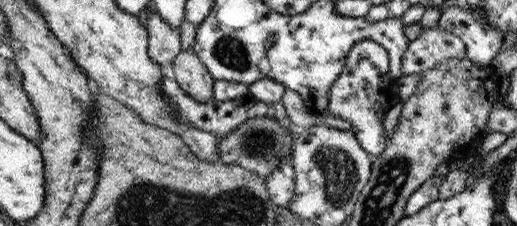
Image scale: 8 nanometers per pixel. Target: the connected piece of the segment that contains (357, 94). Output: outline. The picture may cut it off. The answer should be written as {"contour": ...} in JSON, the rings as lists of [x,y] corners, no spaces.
{"contour":[[[365,39],[353,45],[345,59],[343,71],[329,90],[328,113],[335,114],[354,126],[352,133],[363,150],[369,153],[372,162],[383,153],[386,146],[385,130],[382,130],[386,111],[393,104],[403,102],[398,89],[400,80],[391,77],[389,73],[390,57],[387,50],[379,43]]]}

